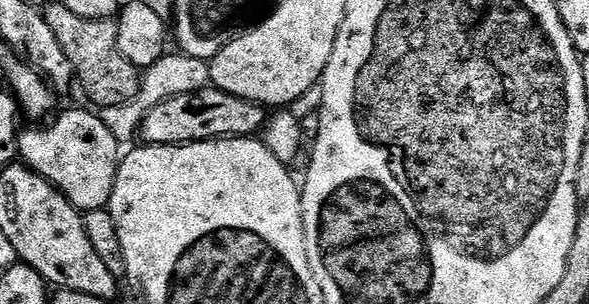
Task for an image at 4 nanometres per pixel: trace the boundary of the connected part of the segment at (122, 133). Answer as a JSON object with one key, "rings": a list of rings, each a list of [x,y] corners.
{"rings":[[[168,52],[145,69],[142,77],[142,88],[137,92],[136,97],[118,106],[103,108],[100,112],[102,121],[120,144],[126,144],[139,133],[144,118],[160,102],[183,96],[185,93],[194,93],[199,89],[209,87],[212,82],[210,65],[207,61],[186,56],[181,52],[175,52],[175,54]]]}

